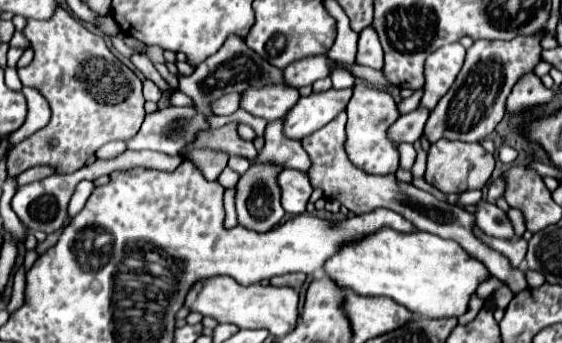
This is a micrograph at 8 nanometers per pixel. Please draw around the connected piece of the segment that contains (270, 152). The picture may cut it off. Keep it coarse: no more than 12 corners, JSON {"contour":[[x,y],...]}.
{"contour":[[270,121],[254,165],[308,169],[308,153]]}

